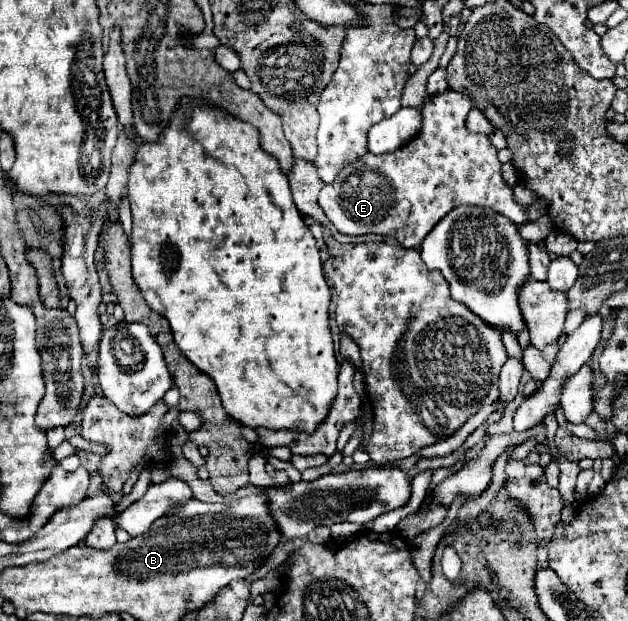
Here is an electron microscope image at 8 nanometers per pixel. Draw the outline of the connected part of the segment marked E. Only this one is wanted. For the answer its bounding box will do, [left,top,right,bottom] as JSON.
[318,89,530,247]

